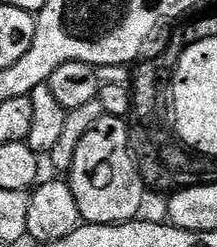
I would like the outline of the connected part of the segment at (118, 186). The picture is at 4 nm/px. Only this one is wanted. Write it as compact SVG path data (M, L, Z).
M101 116L85 133L70 163L67 188L78 203L81 222L89 225L126 225L141 216L146 186L132 155L132 135L127 120Z

